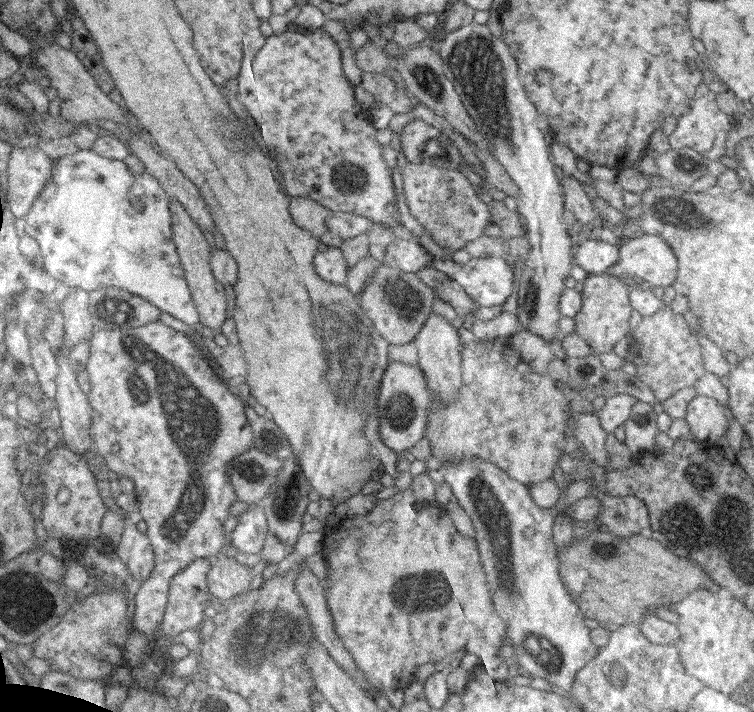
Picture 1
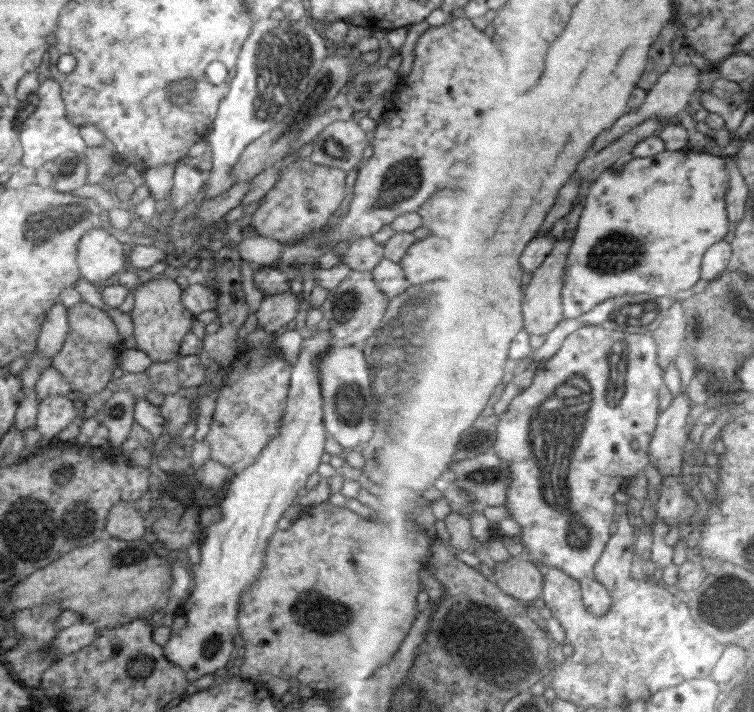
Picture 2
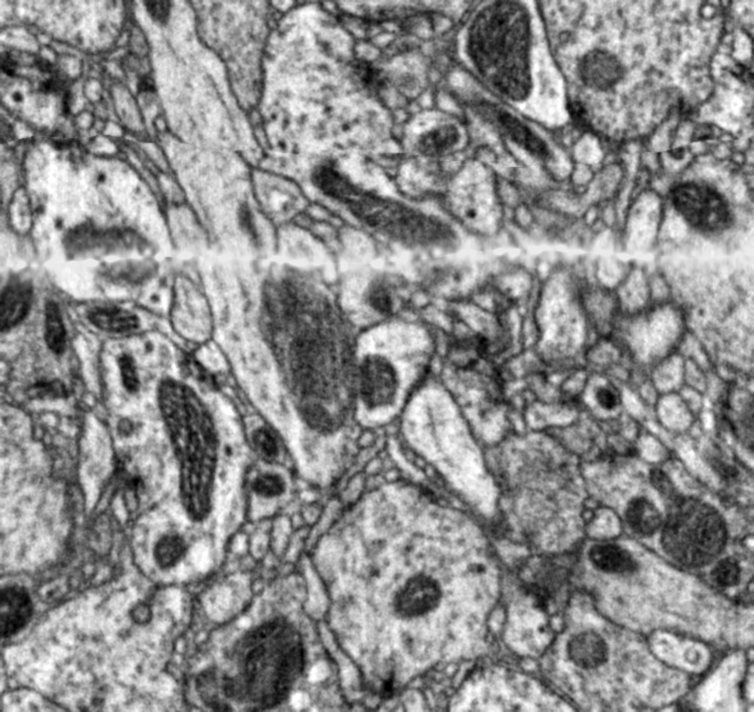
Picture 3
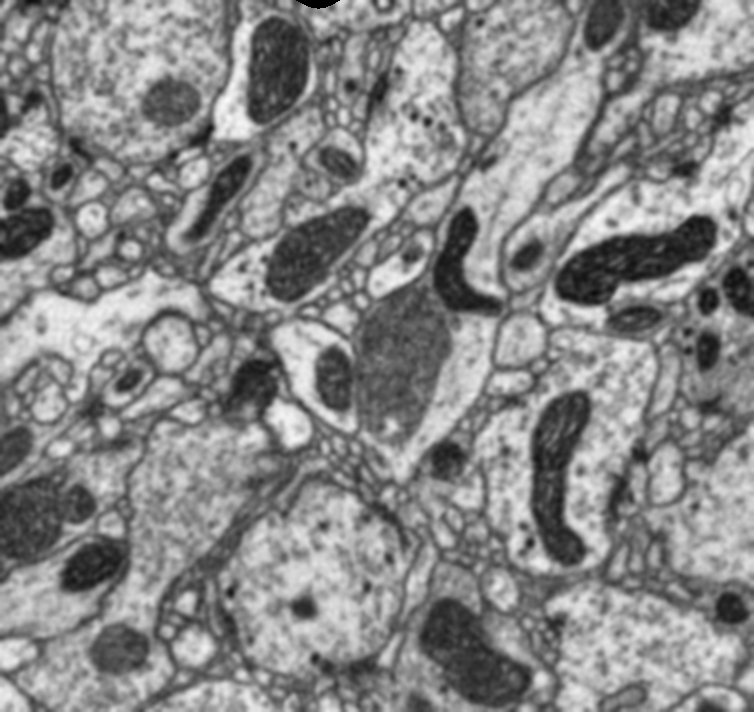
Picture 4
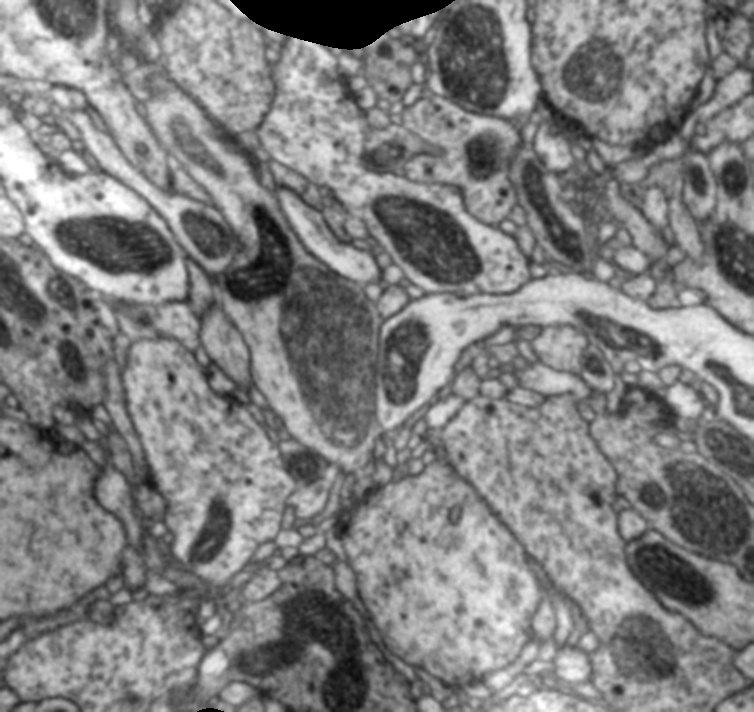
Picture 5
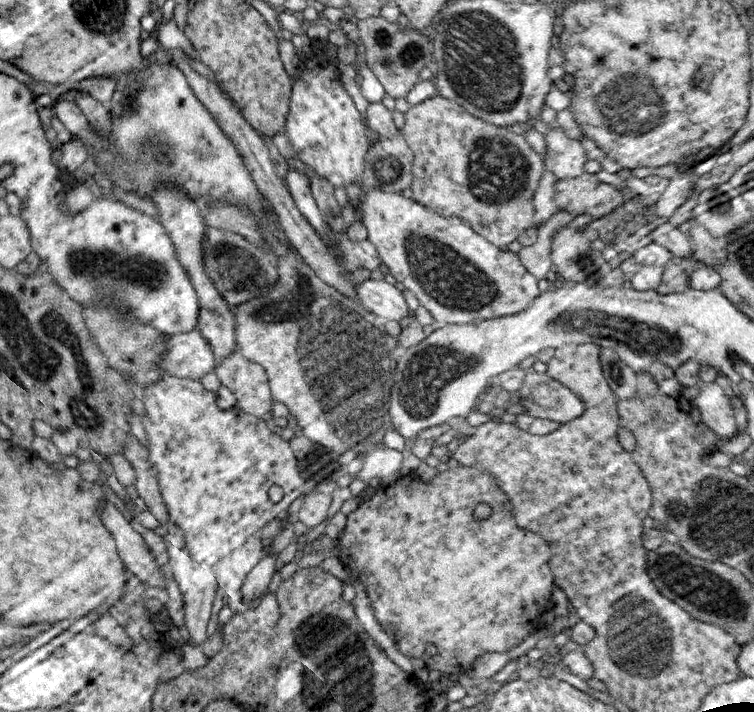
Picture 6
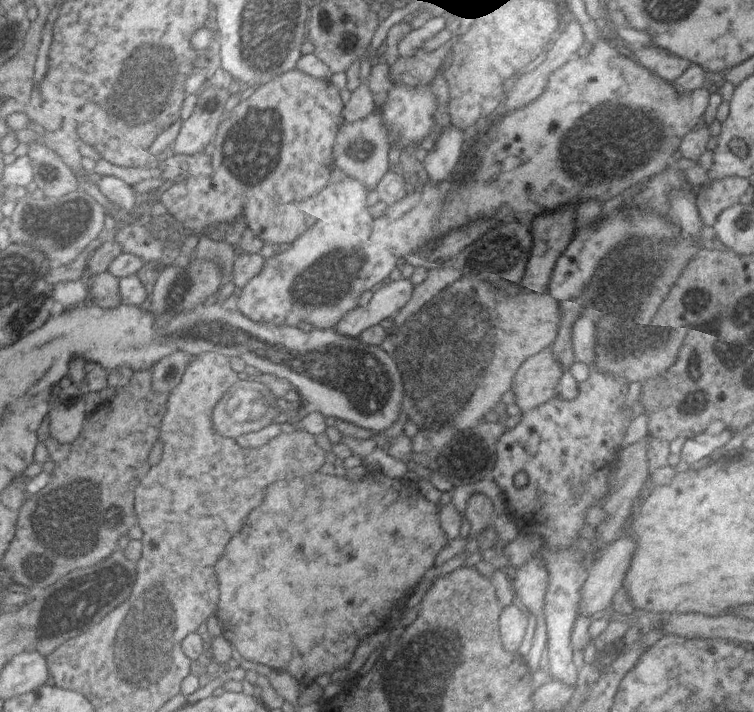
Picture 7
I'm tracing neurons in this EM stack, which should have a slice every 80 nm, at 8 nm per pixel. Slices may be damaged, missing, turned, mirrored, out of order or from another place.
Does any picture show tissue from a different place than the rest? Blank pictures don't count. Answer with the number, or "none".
none

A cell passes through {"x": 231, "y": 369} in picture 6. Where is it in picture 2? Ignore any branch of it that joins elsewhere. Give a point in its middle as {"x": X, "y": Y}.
{"x": 541, "y": 306}

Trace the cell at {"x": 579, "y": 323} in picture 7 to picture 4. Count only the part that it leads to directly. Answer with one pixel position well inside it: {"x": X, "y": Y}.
{"x": 639, "y": 320}

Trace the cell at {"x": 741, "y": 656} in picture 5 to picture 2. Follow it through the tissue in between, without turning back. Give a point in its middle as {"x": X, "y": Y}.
{"x": 81, "y": 634}

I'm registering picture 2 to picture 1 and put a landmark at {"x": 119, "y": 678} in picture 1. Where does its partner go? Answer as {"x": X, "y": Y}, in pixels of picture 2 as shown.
{"x": 633, "y": 679}

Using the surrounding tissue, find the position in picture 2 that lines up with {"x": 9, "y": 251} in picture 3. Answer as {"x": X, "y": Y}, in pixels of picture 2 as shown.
{"x": 749, "y": 242}

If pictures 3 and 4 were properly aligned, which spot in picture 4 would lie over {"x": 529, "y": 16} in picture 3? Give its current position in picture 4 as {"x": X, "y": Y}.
{"x": 252, "y": 43}

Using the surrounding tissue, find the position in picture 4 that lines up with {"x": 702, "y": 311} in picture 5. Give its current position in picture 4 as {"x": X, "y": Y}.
{"x": 41, "y": 293}

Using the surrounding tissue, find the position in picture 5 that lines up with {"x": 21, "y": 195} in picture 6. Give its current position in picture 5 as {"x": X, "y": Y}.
{"x": 8, "y": 179}

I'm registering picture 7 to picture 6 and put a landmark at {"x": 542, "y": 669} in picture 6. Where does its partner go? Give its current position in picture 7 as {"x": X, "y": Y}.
{"x": 228, "y": 682}

